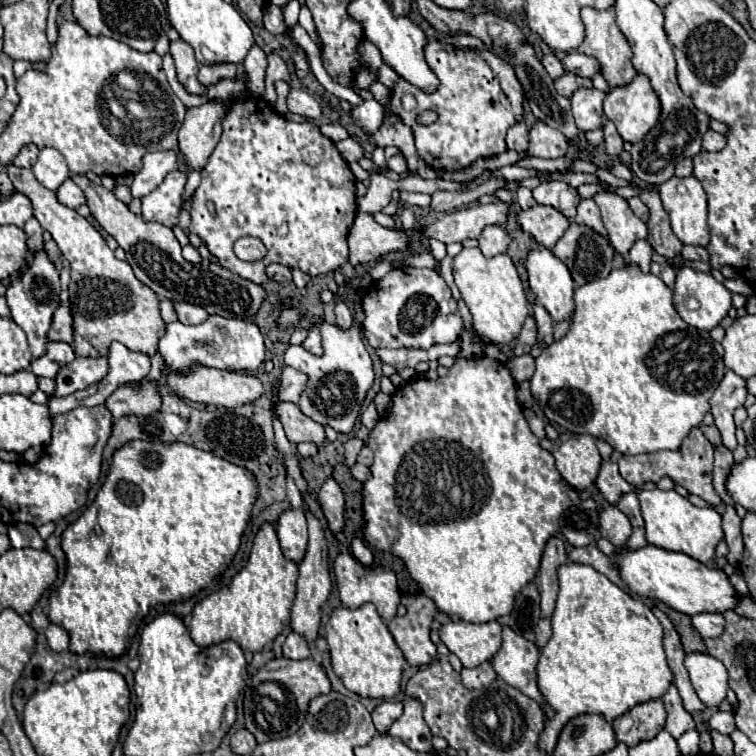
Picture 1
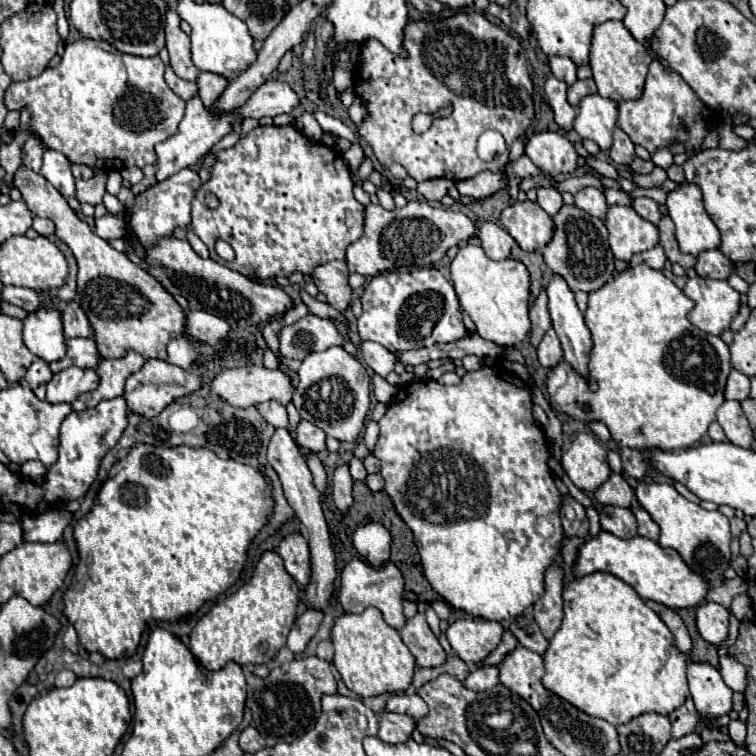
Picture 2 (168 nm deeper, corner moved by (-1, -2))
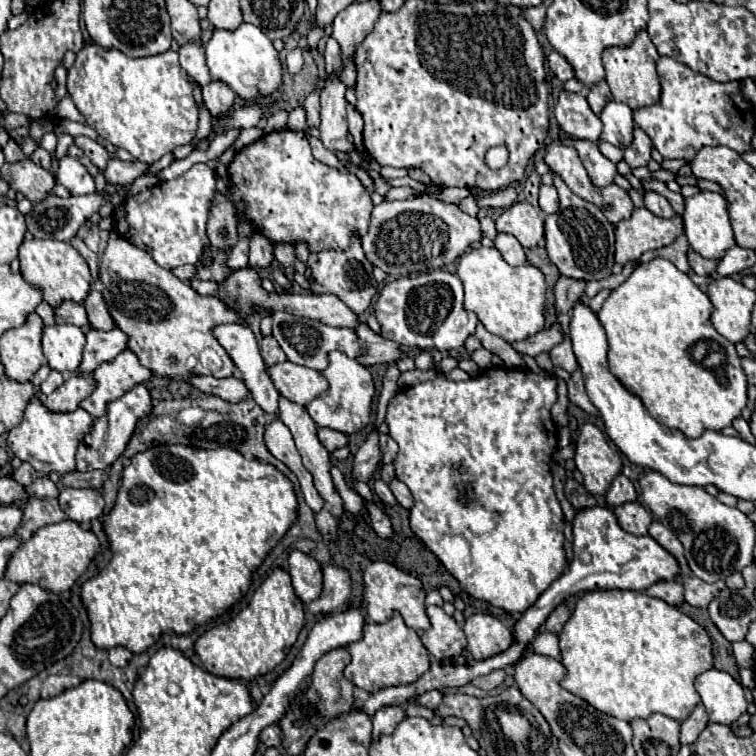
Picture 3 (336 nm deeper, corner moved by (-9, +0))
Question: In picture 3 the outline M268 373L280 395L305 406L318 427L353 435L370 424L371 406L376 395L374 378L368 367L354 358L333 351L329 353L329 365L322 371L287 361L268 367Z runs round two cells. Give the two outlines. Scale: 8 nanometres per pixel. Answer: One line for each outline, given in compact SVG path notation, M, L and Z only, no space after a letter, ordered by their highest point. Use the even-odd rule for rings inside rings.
M333 351L329 353L329 365L322 370L322 375L328 381L329 390L306 406L315 424L347 435L353 435L368 426L372 414L371 406L376 395L374 378L368 367L341 352Z
M284 362L268 367L269 377L280 395L288 397L301 406L313 403L313 400L329 390L329 384L322 371L298 366L293 362Z

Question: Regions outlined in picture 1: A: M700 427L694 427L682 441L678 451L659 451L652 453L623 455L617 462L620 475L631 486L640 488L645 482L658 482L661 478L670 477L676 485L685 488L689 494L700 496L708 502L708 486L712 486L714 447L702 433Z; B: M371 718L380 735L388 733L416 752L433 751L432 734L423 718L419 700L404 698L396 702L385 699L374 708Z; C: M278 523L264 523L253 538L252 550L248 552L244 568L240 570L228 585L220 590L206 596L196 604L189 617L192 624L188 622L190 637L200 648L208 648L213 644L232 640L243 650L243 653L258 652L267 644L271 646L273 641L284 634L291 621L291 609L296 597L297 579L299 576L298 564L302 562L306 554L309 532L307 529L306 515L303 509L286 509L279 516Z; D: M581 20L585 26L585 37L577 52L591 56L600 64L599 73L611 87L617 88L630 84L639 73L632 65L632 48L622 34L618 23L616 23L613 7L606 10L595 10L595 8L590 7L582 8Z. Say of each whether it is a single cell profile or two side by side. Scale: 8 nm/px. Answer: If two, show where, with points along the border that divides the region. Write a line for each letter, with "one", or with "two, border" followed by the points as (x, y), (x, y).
A: one
B: two, border (404, 700), (400, 715), (387, 728), (387, 732)
C: two, border (275, 526), (275, 534), (281, 552), (297, 565)
D: one

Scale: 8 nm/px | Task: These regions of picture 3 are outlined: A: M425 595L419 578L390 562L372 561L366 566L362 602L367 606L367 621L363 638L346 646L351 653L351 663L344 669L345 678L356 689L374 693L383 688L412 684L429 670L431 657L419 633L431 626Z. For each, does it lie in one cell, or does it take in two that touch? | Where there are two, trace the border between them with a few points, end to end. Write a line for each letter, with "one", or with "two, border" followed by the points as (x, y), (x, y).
A: two, border (367, 620), (384, 622), (397, 613), (410, 627), (418, 632)

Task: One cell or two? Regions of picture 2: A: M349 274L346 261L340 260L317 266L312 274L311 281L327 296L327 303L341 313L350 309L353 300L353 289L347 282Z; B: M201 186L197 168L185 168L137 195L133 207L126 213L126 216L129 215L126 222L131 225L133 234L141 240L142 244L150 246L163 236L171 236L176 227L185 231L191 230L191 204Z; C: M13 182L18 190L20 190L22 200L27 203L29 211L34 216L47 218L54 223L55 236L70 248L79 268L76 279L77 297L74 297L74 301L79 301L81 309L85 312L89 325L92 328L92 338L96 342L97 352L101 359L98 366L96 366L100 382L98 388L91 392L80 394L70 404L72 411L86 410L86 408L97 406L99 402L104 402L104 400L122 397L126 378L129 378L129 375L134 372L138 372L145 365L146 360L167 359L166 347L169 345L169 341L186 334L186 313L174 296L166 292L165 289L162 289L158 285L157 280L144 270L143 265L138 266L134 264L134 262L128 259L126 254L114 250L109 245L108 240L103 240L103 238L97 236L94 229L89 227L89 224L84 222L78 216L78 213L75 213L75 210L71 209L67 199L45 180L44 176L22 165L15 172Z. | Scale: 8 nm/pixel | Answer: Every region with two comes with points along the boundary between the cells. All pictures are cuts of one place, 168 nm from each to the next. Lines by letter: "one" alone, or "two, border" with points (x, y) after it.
A: one
B: one
C: two, border (101, 360), (103, 358), (120, 357), (128, 349), (134, 349), (145, 361)

